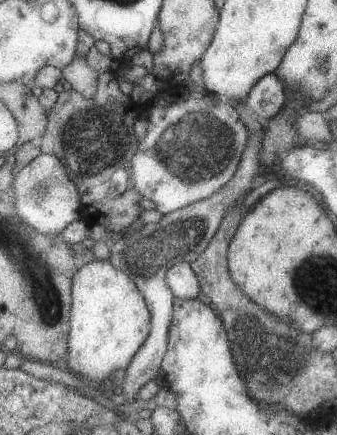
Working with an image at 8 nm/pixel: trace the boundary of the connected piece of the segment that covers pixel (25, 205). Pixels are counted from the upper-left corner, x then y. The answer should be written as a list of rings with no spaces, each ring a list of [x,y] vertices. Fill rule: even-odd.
[[[40,153],[27,166],[20,167],[11,182],[11,188],[13,212],[21,224],[43,236],[57,236],[70,222],[80,218],[82,204],[79,202],[79,193],[67,174],[60,159],[45,153]]]

